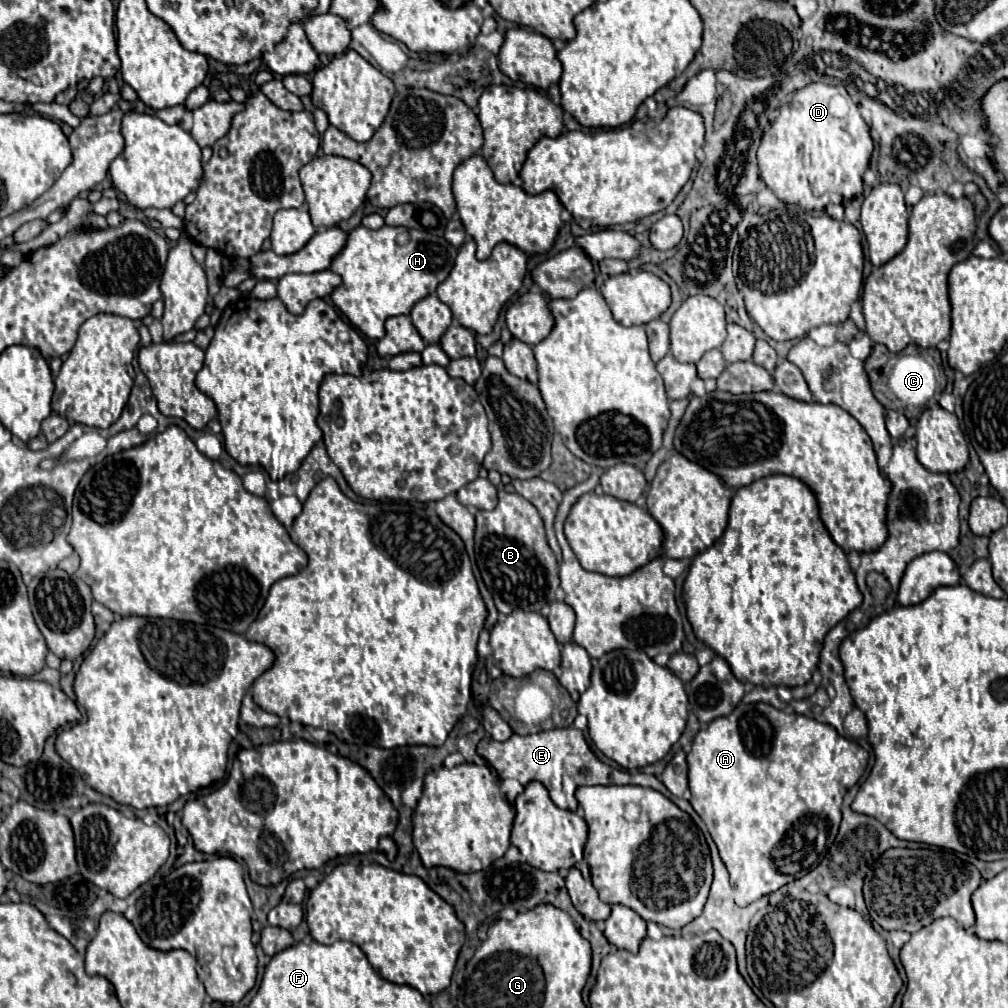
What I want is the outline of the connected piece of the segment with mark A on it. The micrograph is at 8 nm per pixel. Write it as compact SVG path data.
M756 702L736 706L732 714L700 728L692 740L686 762L692 794L690 804L706 822L720 850L720 858L730 872L730 884L736 892L736 904L748 906L760 896L802 878L824 858L826 848L838 834L842 798L864 774L868 752L856 740L840 736L830 724Z

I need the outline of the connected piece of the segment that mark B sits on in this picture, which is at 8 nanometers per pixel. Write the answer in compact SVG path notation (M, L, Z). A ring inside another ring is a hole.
M500 490L494 510L476 512L474 540L476 562L498 612L510 614L516 608L538 612L548 602L554 602L556 588L560 586L558 562L546 542L542 518L526 498Z

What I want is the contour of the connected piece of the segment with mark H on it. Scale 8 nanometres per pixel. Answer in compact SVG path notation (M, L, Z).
M358 226L348 232L344 248L332 258L330 270L336 272L342 278L342 284L332 290L332 302L340 312L350 320L354 328L358 328L364 336L380 340L384 338L384 322L390 316L398 314L410 314L412 306L422 300L424 296L432 294L440 282L450 274L456 258L456 248L442 236L428 234L426 230L414 230L404 226L382 226L378 230L368 230L364 226Z

